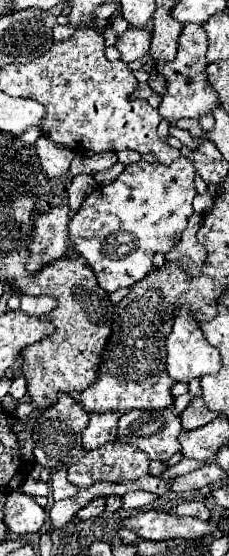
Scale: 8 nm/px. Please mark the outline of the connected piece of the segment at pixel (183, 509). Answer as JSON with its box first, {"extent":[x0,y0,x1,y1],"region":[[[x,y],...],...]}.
{"extent":[170,501,210,521],"region":[[[190,501],[190,503],[180,503],[180,505],[176,505],[174,509],[170,509],[170,513],[172,515],[190,515],[190,517],[198,517],[198,519],[202,519],[202,521],[208,521],[210,519],[210,511],[206,509],[206,505],[204,503],[200,503],[200,501]]]}

